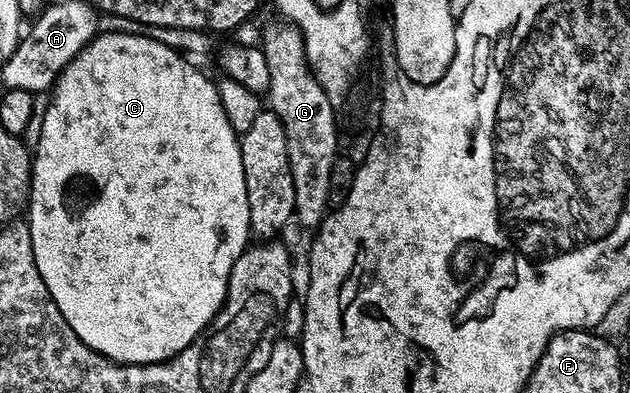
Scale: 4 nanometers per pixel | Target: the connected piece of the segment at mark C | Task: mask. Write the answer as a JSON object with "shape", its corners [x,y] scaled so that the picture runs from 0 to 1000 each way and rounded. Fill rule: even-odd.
{"shape":[[[181,79],[173,87],[156,84],[141,115],[137,115],[108,163],[95,196],[83,219],[78,254],[78,272],[73,275],[71,305],[65,326],[63,361],[54,374],[56,399],[51,407],[51,486],[44,501],[44,532],[41,537],[41,562],[48,580],[48,611],[54,621],[54,662],[67,712],[83,756],[83,771],[98,794],[105,824],[117,835],[117,855],[130,865],[143,885],[149,885],[162,906],[173,911],[176,921],[190,921],[195,931],[224,931],[225,926],[244,926],[246,921],[262,921],[283,896],[294,891],[308,863],[337,819],[337,807],[349,791],[349,776],[356,768],[356,756],[362,740],[362,705],[365,682],[371,682],[371,662],[384,651],[384,641],[397,623],[397,509],[390,499],[390,438],[384,427],[384,387],[381,384],[381,354],[375,328],[365,316],[359,295],[359,275],[349,252],[349,224],[341,206],[335,209],[314,170],[310,155],[300,153],[290,135],[263,112],[252,109],[251,102],[230,97],[221,84],[202,87],[197,79]]]}

